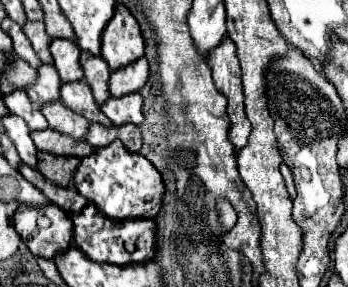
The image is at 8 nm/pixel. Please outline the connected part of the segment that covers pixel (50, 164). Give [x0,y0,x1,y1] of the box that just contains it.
[37,152,79,186]

